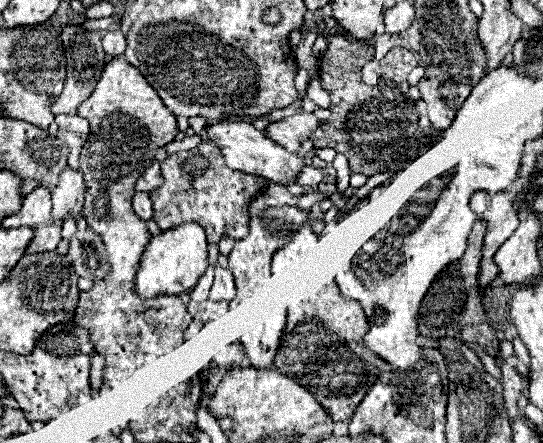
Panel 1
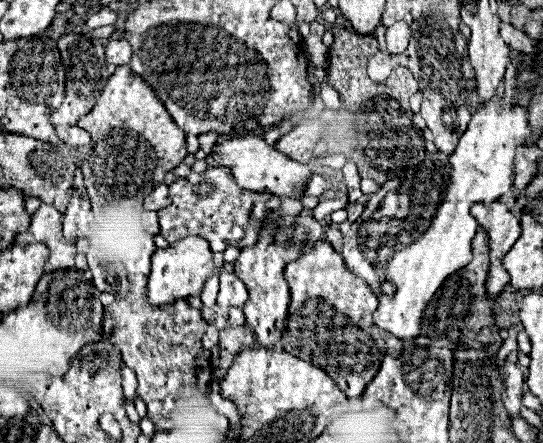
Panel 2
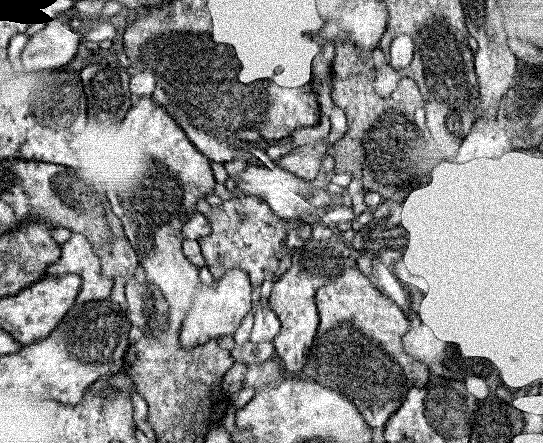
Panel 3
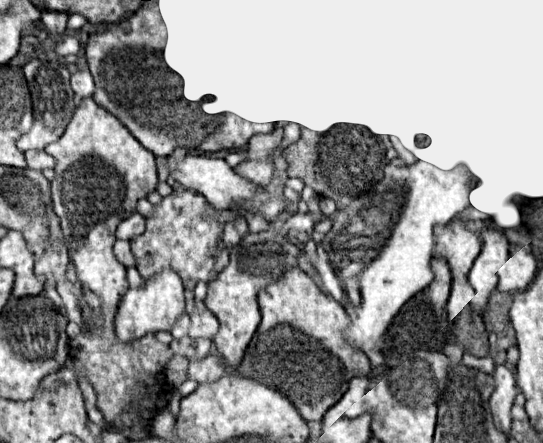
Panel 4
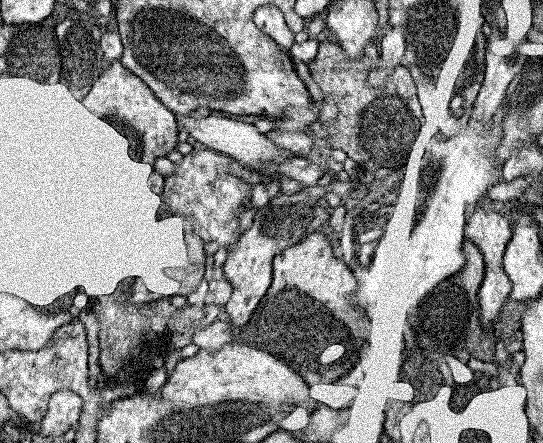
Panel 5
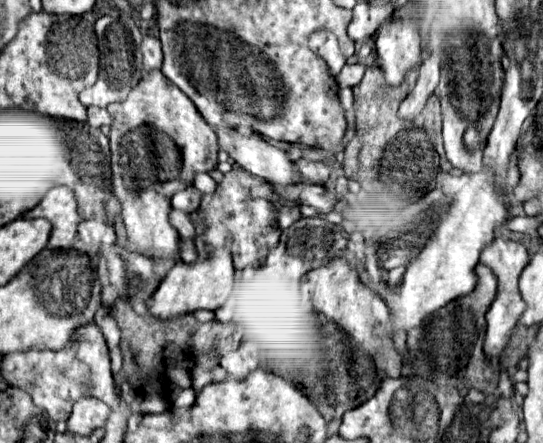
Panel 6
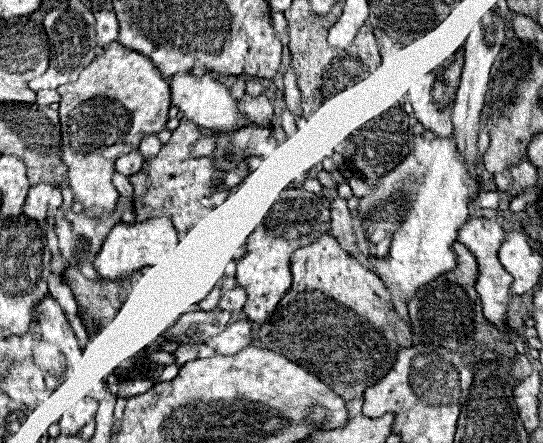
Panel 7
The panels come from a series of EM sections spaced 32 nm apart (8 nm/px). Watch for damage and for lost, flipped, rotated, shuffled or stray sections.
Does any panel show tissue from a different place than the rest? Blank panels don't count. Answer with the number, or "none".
none

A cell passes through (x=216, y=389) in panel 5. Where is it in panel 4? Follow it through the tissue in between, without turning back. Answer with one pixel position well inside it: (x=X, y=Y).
(x=235, y=427)

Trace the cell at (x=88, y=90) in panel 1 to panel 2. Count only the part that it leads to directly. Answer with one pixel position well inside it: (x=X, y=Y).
(x=84, y=58)

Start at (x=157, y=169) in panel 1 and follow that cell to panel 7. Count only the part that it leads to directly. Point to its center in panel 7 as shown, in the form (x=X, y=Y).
(x=131, y=164)

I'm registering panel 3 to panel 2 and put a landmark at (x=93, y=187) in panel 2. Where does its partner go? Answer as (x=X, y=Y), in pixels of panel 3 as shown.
(x=123, y=214)

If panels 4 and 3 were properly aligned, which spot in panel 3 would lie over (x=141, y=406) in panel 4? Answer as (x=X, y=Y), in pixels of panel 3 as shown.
(x=193, y=420)

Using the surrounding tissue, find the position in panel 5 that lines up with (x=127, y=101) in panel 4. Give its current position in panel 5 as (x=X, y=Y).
(x=152, y=63)

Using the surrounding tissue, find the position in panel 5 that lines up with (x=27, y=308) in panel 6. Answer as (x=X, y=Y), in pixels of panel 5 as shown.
(x=16, y=311)

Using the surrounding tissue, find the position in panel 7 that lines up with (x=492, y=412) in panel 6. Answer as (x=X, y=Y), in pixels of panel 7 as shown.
(x=511, y=366)

